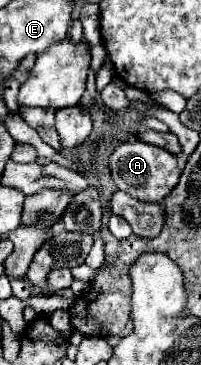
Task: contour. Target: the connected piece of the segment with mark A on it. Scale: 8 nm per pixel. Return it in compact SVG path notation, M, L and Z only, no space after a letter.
M123 142L119 144L113 154L109 156L109 166L117 166L117 170L111 170L111 178L117 186L117 190L127 192L129 196L141 200L141 202L155 202L161 204L163 198L175 188L181 176L181 166L175 154L167 152L165 148L151 146L147 142Z

